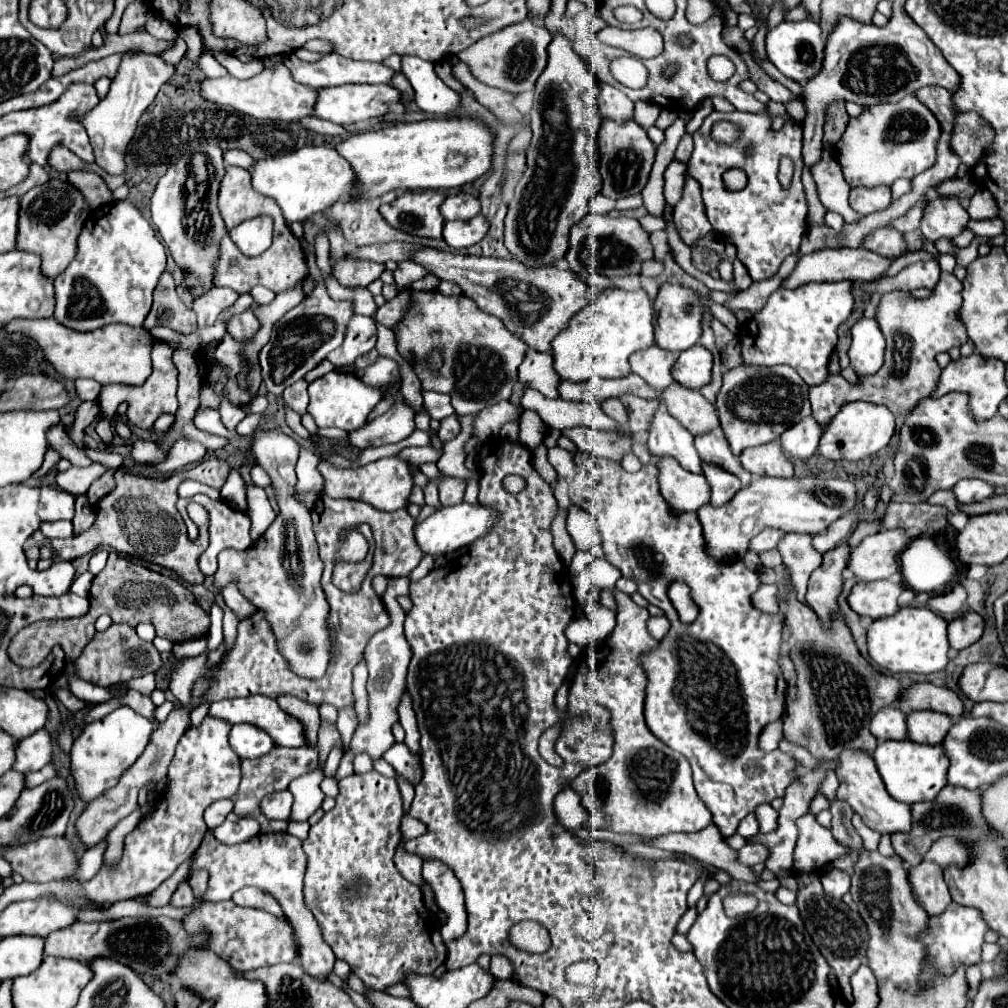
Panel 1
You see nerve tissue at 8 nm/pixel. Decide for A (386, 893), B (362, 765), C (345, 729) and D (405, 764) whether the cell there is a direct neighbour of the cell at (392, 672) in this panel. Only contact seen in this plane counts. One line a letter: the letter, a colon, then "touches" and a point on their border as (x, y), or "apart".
A: touches (346, 776)
B: touches (356, 754)
C: touches (351, 740)
D: touches (386, 749)

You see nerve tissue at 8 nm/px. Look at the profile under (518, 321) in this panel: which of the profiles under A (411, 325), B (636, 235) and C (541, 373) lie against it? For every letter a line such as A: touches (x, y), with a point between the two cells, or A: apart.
A: touches (497, 317)
B: touches (577, 274)
C: touches (538, 350)

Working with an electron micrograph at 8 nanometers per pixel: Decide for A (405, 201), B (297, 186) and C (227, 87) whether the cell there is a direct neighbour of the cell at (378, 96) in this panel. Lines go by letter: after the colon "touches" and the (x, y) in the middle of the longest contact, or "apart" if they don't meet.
A: apart
B: apart
C: touches (314, 102)

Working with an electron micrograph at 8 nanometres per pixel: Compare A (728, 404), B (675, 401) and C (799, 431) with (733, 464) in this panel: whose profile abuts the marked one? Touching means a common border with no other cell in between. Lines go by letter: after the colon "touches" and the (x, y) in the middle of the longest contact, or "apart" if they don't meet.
A: touches (728, 444)
B: touches (706, 433)
C: apart

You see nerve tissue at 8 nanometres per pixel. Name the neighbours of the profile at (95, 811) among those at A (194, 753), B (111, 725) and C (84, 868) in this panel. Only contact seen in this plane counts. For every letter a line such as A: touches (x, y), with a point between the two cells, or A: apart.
A: touches (175, 750)
B: touches (127, 768)
C: touches (96, 845)

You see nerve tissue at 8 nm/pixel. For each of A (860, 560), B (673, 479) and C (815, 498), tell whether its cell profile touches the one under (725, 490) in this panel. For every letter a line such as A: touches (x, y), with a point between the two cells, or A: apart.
A: apart
B: touches (709, 487)
C: touches (726, 503)

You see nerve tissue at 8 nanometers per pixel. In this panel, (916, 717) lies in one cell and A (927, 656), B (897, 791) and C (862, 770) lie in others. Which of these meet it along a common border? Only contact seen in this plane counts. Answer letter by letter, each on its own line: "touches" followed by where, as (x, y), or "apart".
A: apart
B: touches (922, 744)
C: apart

